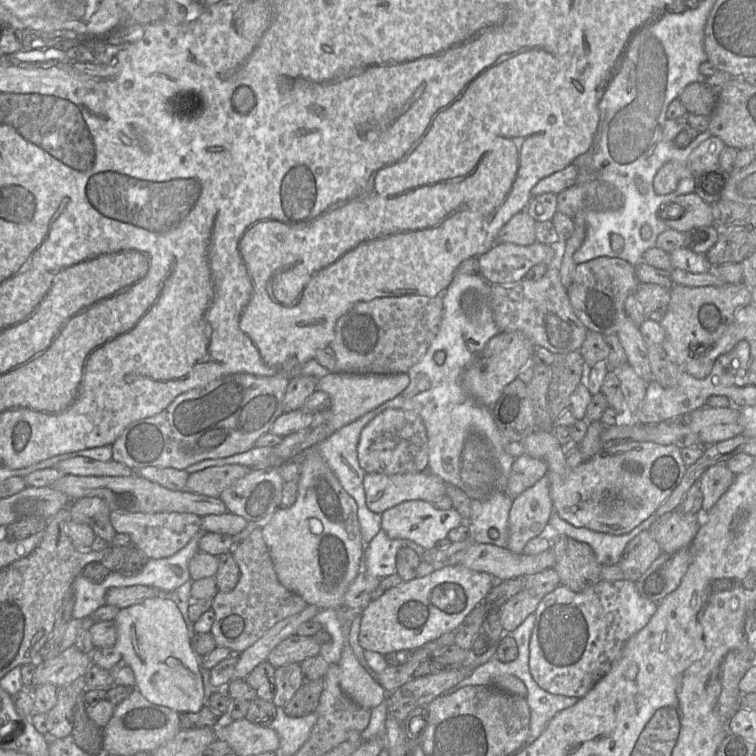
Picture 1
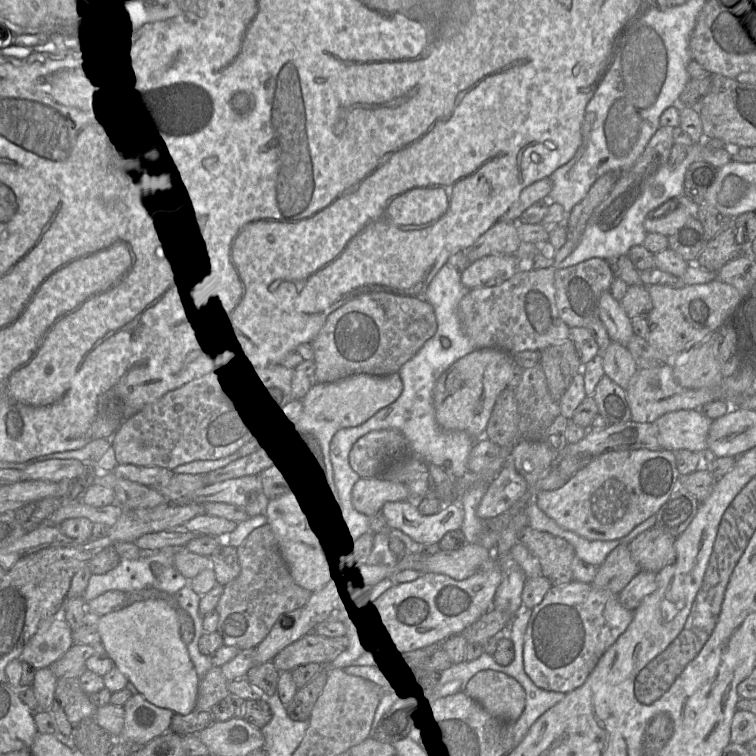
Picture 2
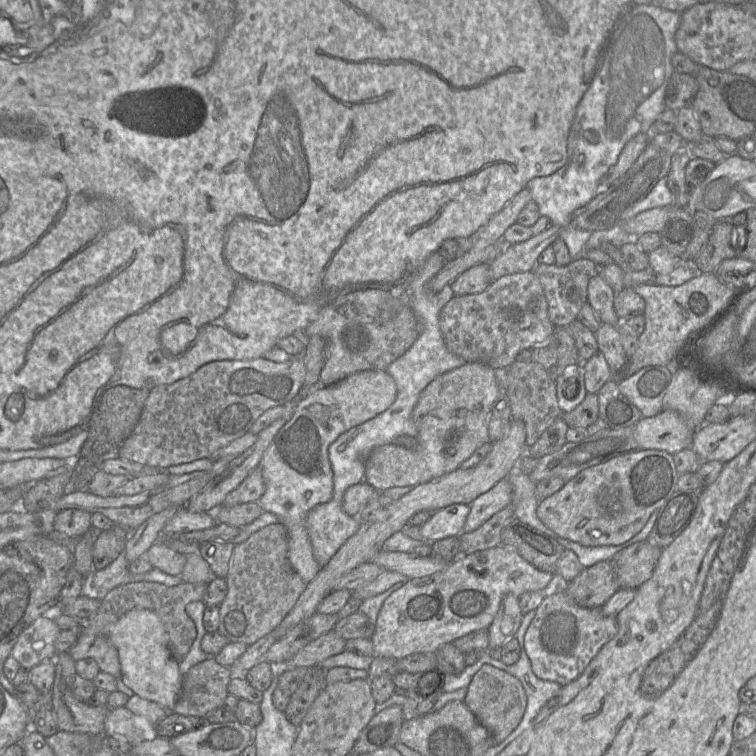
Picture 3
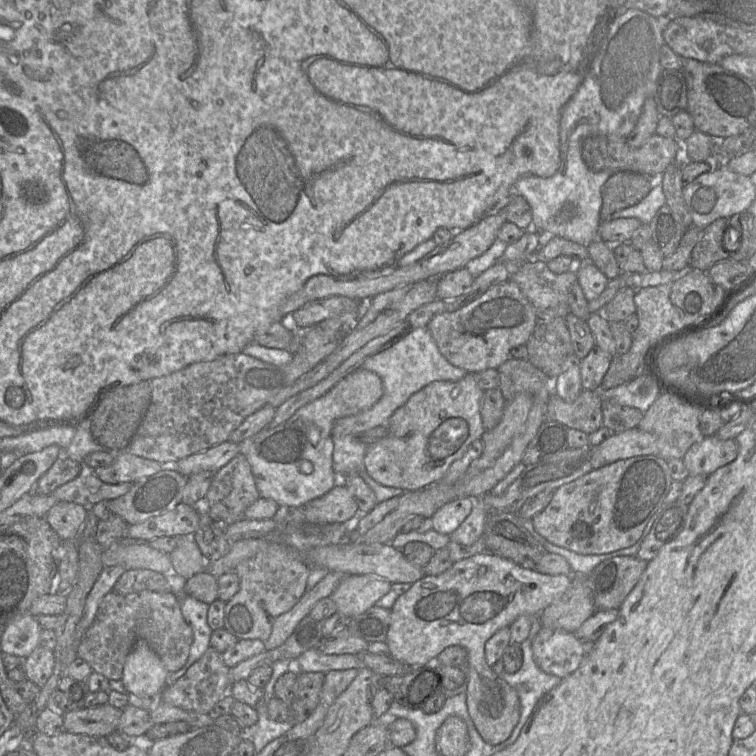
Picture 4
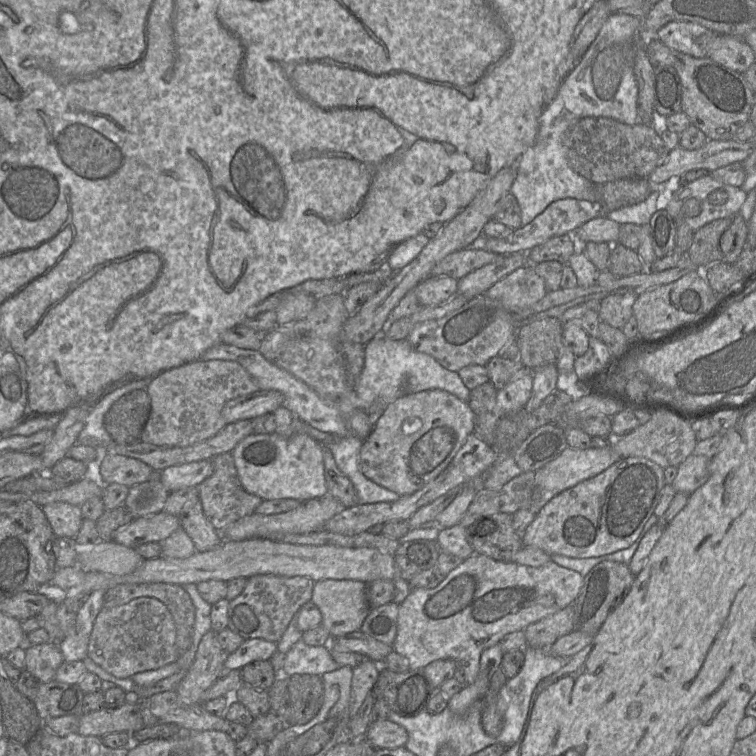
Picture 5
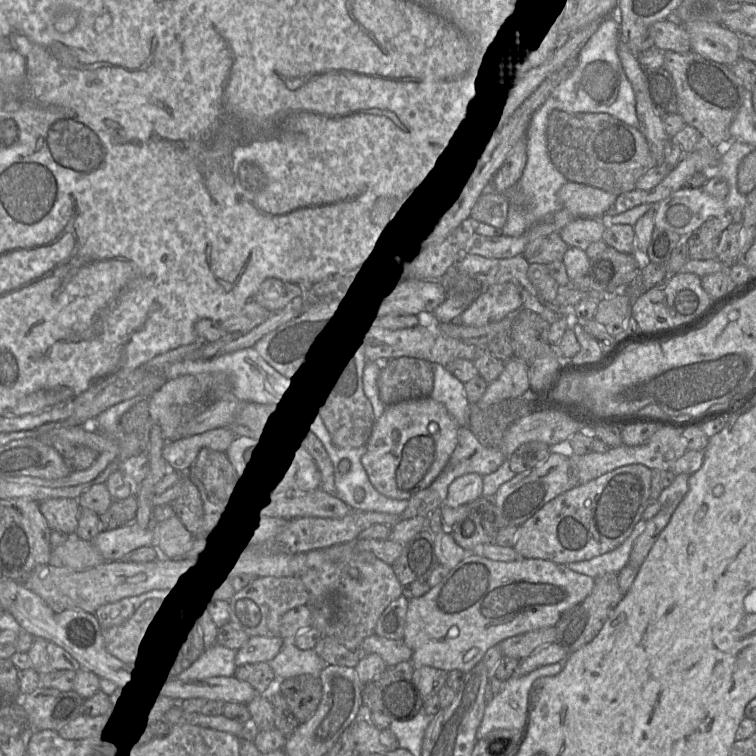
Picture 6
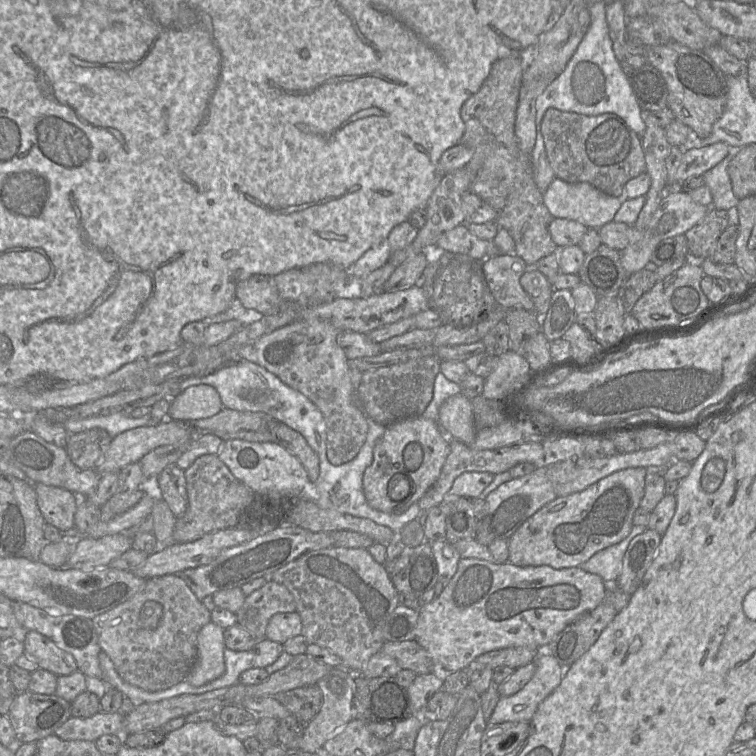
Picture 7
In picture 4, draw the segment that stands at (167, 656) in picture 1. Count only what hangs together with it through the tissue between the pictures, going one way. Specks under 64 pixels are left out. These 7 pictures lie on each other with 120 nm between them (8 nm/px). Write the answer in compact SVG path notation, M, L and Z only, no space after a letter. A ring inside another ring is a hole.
M139 640L126 658L122 683L127 694L160 697L167 686L169 672L146 641Z

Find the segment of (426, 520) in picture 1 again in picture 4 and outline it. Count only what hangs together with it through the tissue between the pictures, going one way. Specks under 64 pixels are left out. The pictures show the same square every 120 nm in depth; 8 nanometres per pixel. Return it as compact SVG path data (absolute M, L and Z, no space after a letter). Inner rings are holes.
M457 498L439 508L431 517L432 529L444 535L453 533L471 513L472 498Z

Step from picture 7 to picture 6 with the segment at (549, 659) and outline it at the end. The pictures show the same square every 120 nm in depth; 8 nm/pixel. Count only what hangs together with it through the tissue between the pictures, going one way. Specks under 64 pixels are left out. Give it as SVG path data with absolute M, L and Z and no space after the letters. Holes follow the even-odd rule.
M558 662L540 667L524 676L513 676L504 682L501 692L493 700L488 702L485 707L484 716L477 730L477 740L482 739L494 729L516 729L524 731L527 725L529 710L529 693L532 684L539 678L555 676L562 671L564 663Z

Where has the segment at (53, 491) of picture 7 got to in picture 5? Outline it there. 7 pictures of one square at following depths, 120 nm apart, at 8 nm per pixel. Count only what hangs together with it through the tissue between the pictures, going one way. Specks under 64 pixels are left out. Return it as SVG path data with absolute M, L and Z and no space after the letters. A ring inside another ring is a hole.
M53 502L41 508L55 537L76 537L83 521L79 506L67 502Z

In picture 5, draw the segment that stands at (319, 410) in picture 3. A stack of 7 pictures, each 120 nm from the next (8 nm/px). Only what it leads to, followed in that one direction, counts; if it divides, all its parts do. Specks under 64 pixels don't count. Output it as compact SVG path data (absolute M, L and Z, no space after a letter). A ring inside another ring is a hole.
M251 434L231 451L243 488L263 500L307 501L328 494L322 445L306 434L286 438L278 434Z

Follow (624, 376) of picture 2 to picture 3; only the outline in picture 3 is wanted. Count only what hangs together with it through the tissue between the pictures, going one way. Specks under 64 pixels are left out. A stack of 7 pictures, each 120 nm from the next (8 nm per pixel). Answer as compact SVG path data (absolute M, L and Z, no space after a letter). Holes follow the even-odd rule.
M601 323L595 332L595 336L598 343L598 351L604 355L613 372L613 376L619 374L626 366L628 357L623 349L617 327Z

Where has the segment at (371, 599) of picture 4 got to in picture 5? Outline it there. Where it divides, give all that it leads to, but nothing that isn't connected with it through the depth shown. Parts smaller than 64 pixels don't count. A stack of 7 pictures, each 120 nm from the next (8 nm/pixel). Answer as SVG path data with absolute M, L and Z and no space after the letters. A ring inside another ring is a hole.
M326 579L314 583L311 601L319 608L331 639L359 631L370 611L367 584Z

